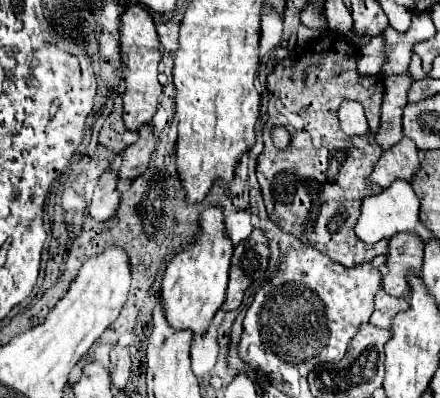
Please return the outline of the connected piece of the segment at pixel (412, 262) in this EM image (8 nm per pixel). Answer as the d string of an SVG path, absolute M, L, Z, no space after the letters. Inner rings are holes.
M400 233L388 245L388 273L384 275L384 291L394 297L410 297L408 271L420 277L424 259L424 241L412 233Z

